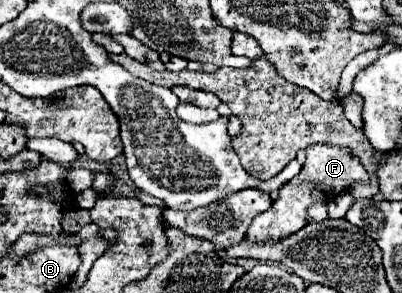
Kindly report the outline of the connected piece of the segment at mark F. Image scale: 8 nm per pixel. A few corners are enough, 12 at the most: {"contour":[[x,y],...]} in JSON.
{"contour":[[306,148],[306,170],[248,228],[250,240],[306,226],[306,208],[332,200],[364,166],[346,150]]}

